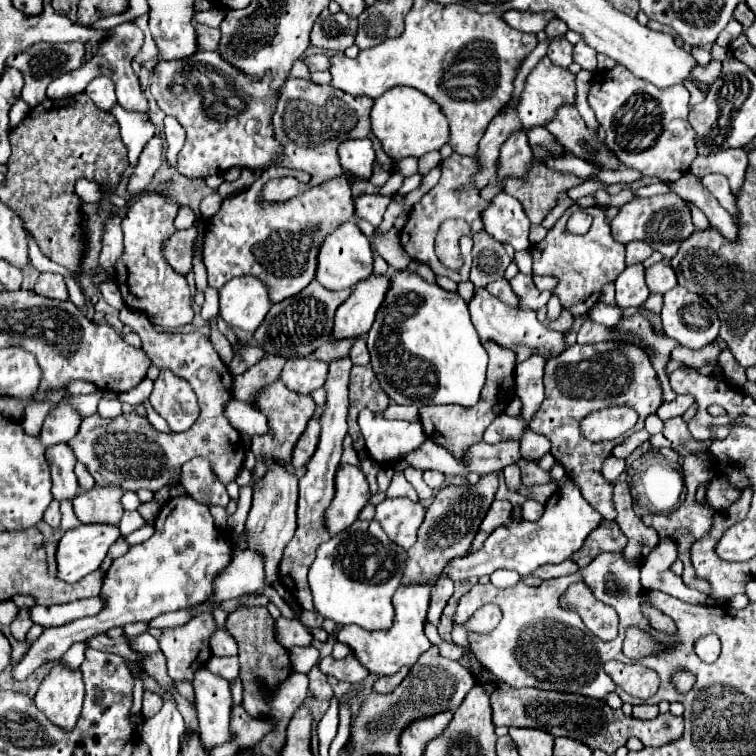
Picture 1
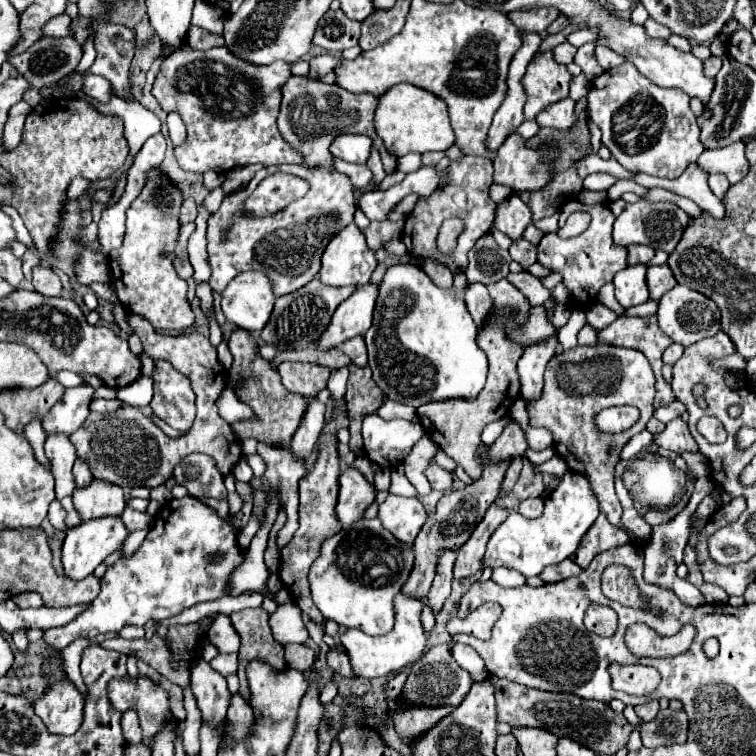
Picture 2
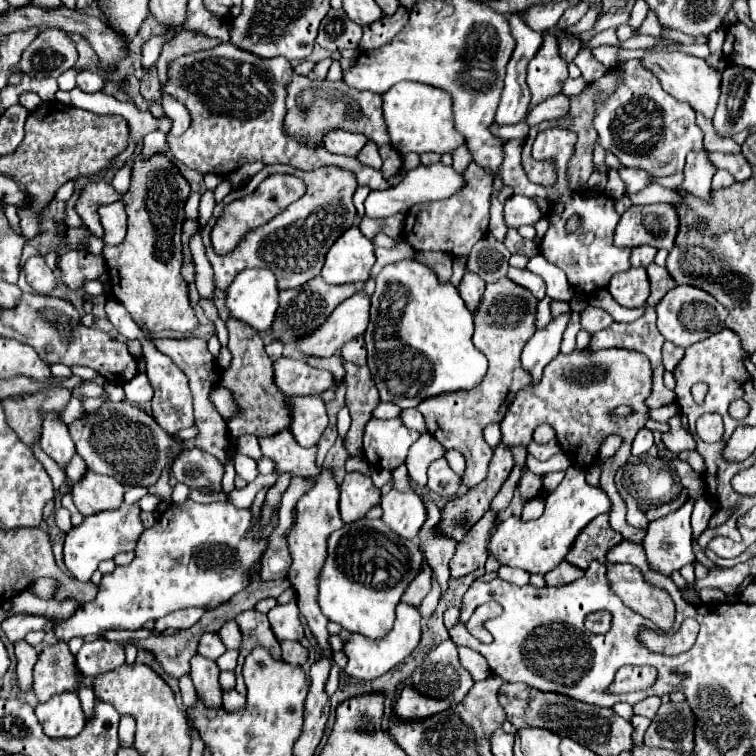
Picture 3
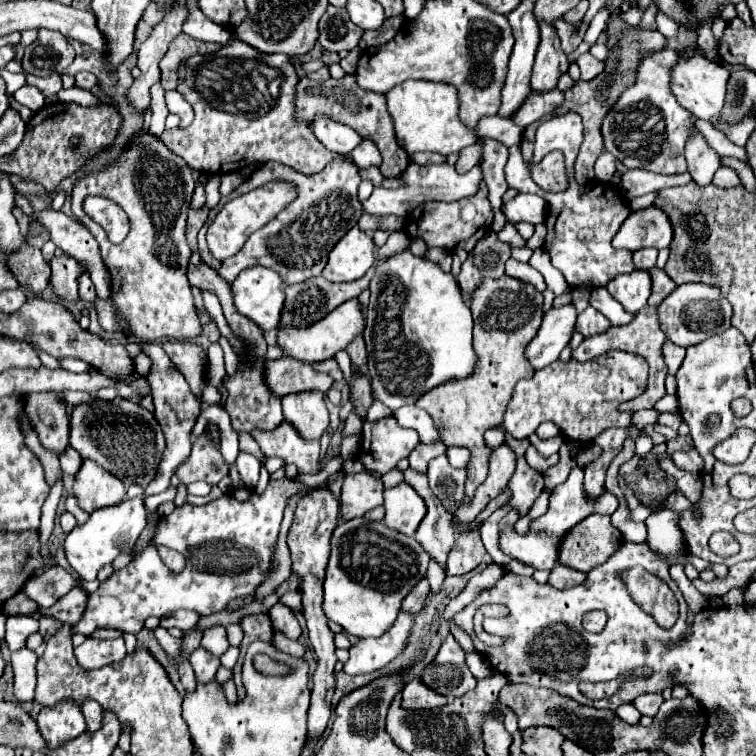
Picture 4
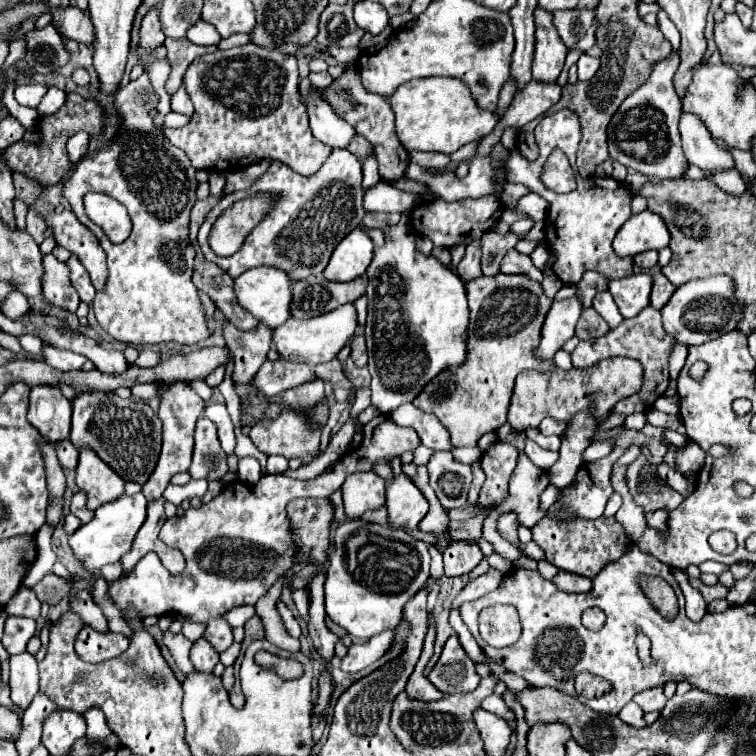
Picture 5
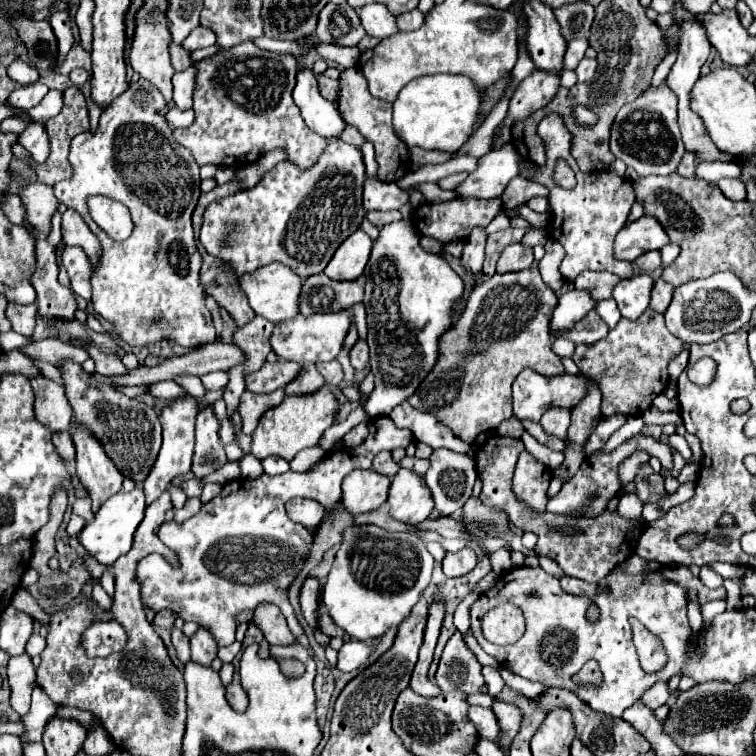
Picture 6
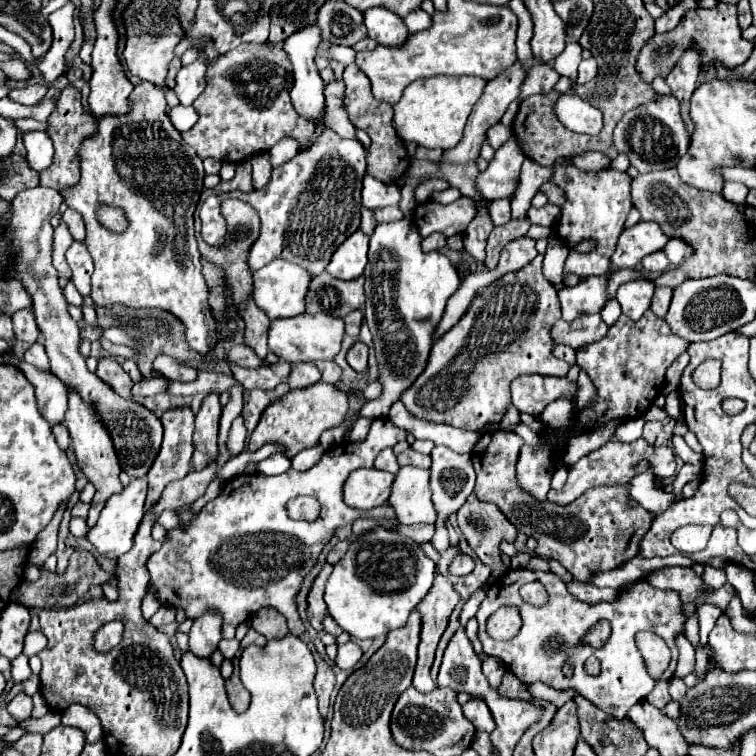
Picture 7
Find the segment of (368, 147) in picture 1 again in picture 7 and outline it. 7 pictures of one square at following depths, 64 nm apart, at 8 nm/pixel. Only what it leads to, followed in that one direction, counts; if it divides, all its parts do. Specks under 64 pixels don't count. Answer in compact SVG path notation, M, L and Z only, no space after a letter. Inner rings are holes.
M310 24L308 28L300 28L300 32L294 32L292 36L288 36L288 40L284 40L284 52L288 54L290 62L292 62L292 74L294 74L294 88L290 90L290 96L292 96L292 102L296 106L296 110L302 114L302 116L308 116L312 118L314 122L324 122L324 80L320 78L320 72L314 64L314 58L316 58L316 48L318 44L322 42L322 36L320 36L320 28L318 24Z

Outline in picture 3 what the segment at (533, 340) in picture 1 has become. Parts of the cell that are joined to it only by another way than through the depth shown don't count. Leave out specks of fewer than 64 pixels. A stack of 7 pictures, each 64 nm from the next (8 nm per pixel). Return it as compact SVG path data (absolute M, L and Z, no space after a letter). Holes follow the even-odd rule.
M466 268L464 278L462 278L458 290L460 290L462 300L464 300L464 302L468 304L468 308L474 312L476 306L478 306L478 302L480 302L482 292L484 292L484 280L480 280L480 276L476 276L474 272L468 272L468 268ZM546 294L544 300L540 300L540 304L538 304L538 314L536 314L536 328L538 330L544 328L550 322L550 318L552 318L552 314L550 314L550 302L552 302L552 298Z

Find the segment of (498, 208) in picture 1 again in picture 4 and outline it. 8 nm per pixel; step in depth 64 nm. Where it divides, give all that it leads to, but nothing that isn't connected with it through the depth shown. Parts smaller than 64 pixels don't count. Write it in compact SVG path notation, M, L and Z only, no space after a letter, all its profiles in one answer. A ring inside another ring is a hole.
M518 194L514 200L504 204L504 214L508 218L508 222L516 224L520 220L530 222L530 224L538 224L544 222L546 218L546 200L536 196L536 194Z

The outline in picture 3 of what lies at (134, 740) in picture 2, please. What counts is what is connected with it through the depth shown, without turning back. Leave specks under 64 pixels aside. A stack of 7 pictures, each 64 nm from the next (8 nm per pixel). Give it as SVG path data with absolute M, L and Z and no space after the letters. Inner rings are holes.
M130 715L121 716L119 722L119 741L121 747L132 747L136 732L136 721Z

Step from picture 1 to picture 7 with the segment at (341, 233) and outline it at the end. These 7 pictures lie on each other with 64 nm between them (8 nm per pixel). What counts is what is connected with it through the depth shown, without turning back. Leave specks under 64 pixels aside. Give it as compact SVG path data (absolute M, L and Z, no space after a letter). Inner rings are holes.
M356 230L334 252L330 264L326 266L326 272L340 280L354 280L364 272L364 266L368 262L366 252L368 252L368 236L362 230Z

